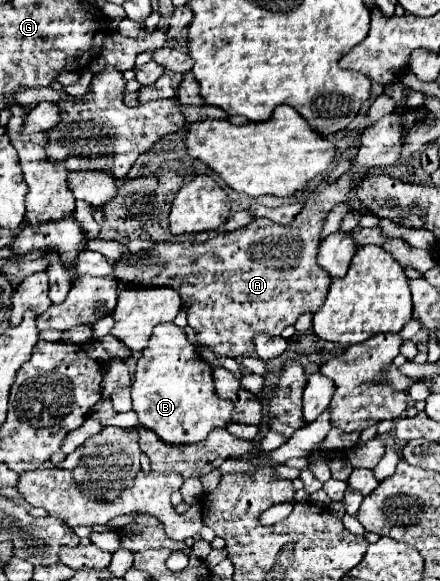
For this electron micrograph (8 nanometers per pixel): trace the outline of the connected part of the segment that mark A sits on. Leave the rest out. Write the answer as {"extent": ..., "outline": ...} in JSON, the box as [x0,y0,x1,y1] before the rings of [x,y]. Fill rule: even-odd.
{"extent":[112,104,404,358],"outline":[[[404,104],[364,130],[360,138],[362,146],[352,160],[350,172],[332,186],[320,184],[318,192],[306,200],[292,224],[282,226],[268,218],[256,218],[246,228],[218,232],[204,244],[158,242],[150,250],[136,254],[124,252],[114,262],[112,278],[132,288],[174,288],[182,298],[182,306],[188,310],[188,326],[196,332],[198,346],[206,346],[214,354],[228,358],[252,356],[256,334],[280,336],[302,314],[314,314],[324,304],[332,280],[316,264],[322,222],[332,206],[348,198],[348,188],[352,188],[350,176],[362,176],[370,168],[390,166],[400,158],[402,108]]]}

